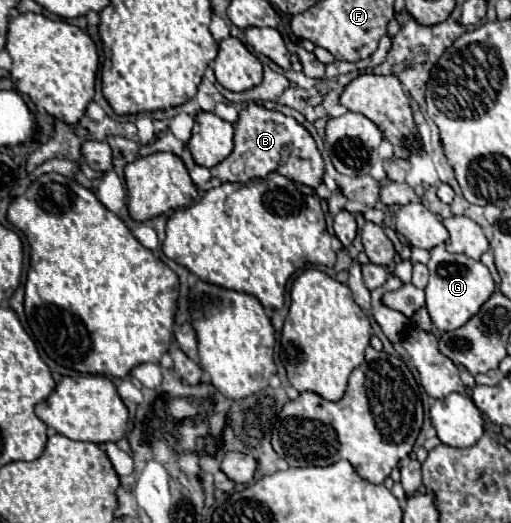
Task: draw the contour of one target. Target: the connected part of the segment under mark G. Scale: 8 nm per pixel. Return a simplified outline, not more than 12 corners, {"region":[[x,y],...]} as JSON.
{"region":[[430,250],[426,308],[442,332],[494,292],[480,260]]}

